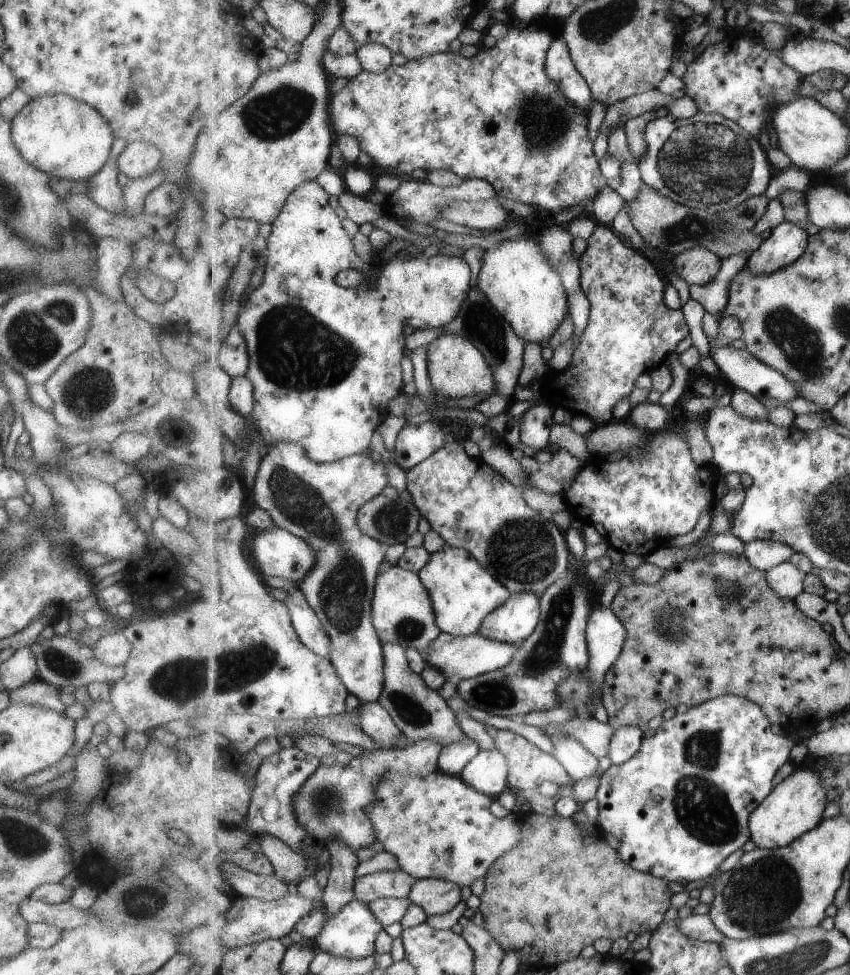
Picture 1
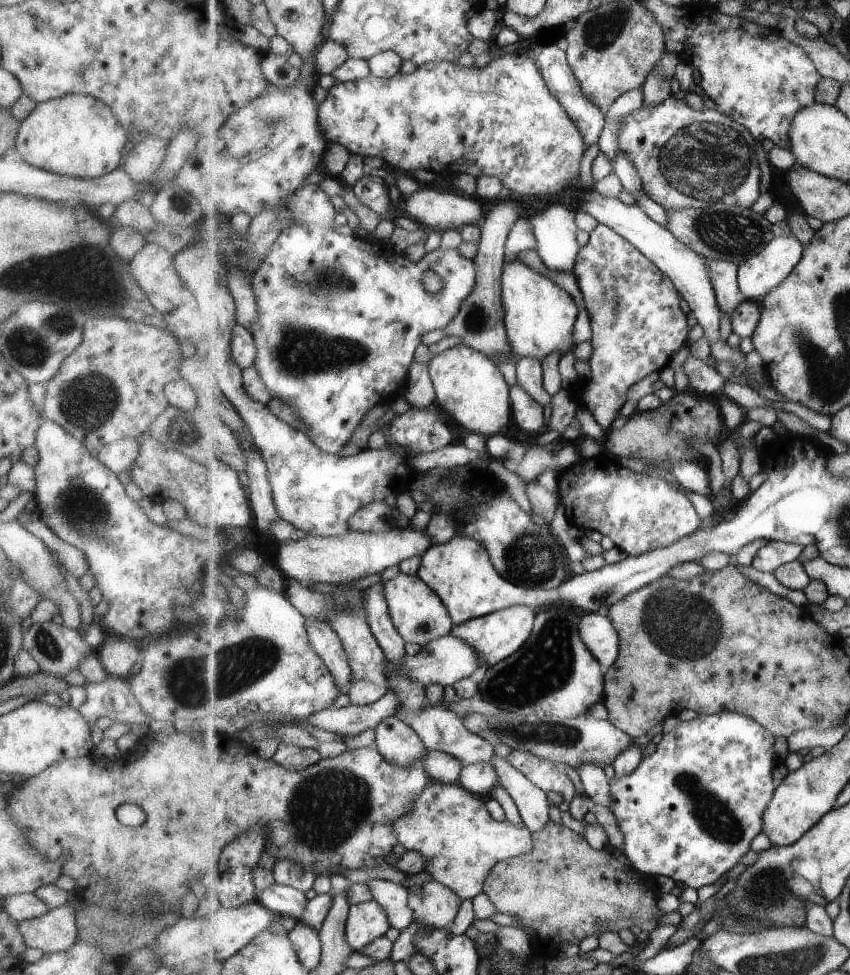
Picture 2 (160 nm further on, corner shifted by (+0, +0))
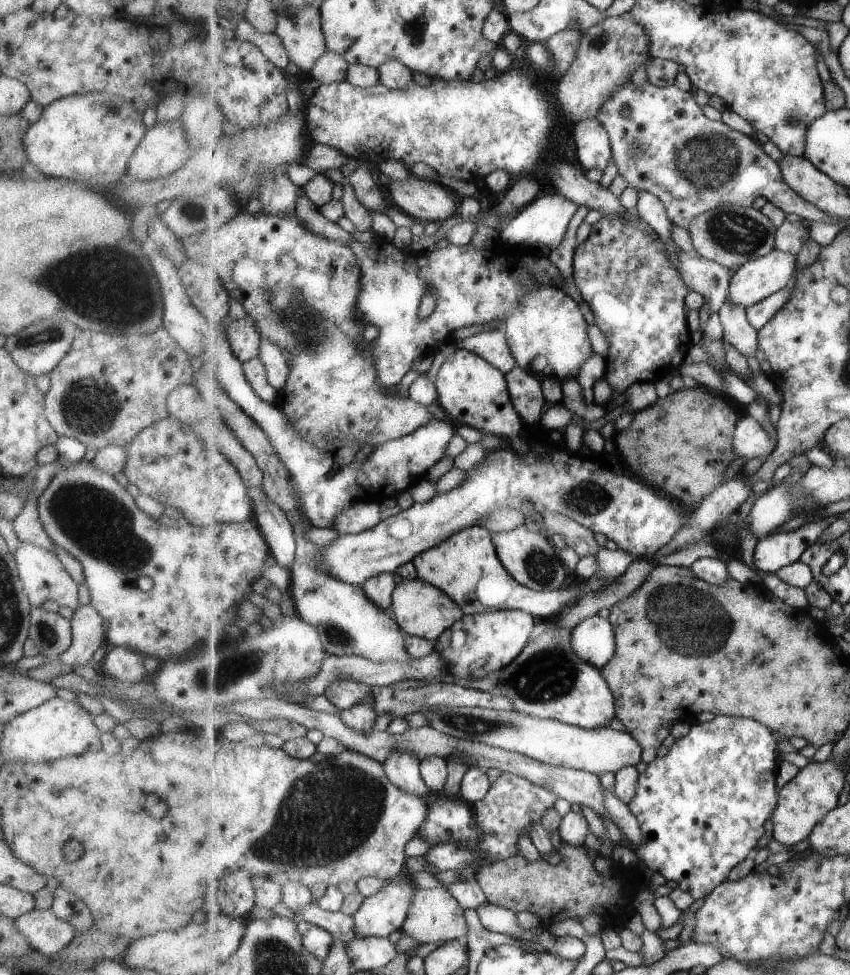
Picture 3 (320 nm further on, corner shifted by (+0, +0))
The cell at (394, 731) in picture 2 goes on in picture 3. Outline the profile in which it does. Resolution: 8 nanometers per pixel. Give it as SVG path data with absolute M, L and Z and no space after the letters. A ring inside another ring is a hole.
M397 750L385 760L386 777L397 784L398 788L403 788L405 792L430 800L433 793L421 775L421 762L422 759L419 756Z

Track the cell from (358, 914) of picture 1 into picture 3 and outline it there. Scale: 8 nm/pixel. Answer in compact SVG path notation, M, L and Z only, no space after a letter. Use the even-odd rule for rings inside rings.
M404 872L388 880L387 886L381 892L367 897L361 908L355 912L353 926L357 937L388 937L392 932L403 929L417 890L406 874L407 872Z

